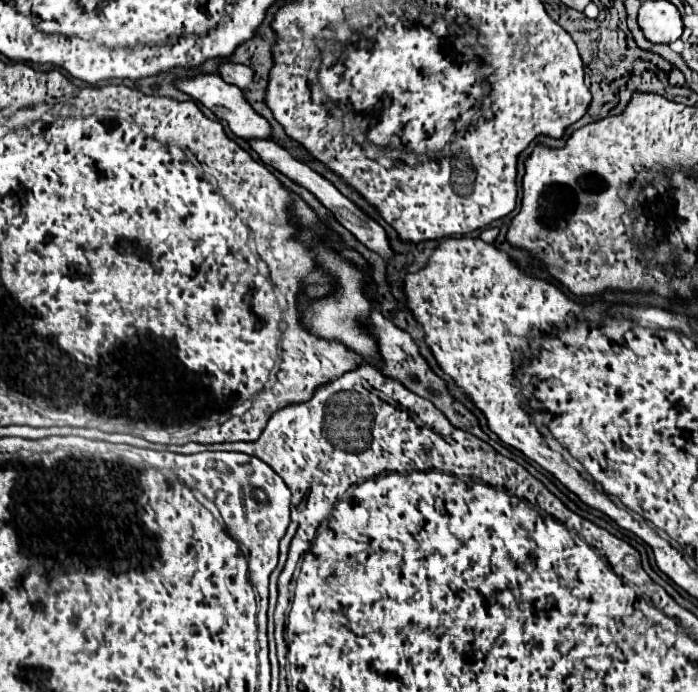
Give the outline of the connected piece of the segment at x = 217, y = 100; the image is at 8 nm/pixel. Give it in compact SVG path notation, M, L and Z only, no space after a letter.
M196 75L190 79L178 79L174 81L174 87L180 89L182 93L194 97L196 101L200 101L204 107L208 107L218 119L224 119L228 123L228 127L232 129L232 133L236 137L256 137L256 139L270 139L270 125L268 121L258 115L242 97L242 89L238 89L236 85L228 85L224 83L218 75Z

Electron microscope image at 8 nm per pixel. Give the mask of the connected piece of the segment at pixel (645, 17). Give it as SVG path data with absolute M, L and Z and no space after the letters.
M646 1L638 11L638 27L652 43L670 45L682 35L682 21L676 5L668 1Z

